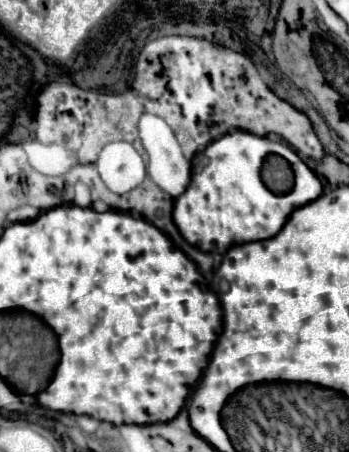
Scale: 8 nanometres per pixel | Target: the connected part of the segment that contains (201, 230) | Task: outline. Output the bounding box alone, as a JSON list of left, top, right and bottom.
[173,131,323,253]

